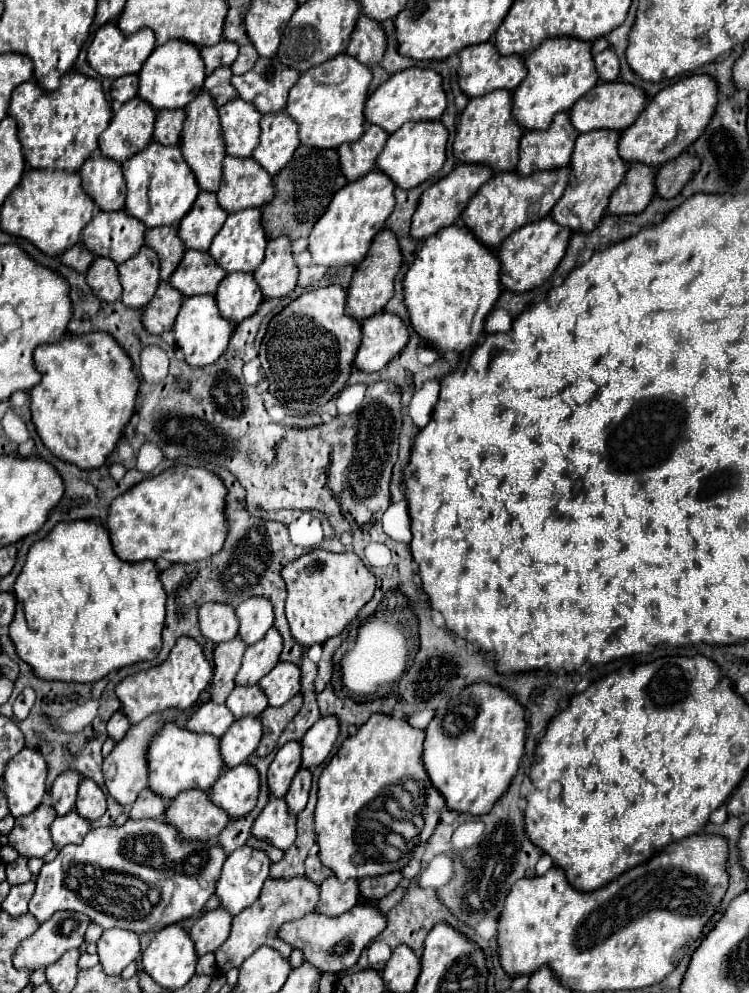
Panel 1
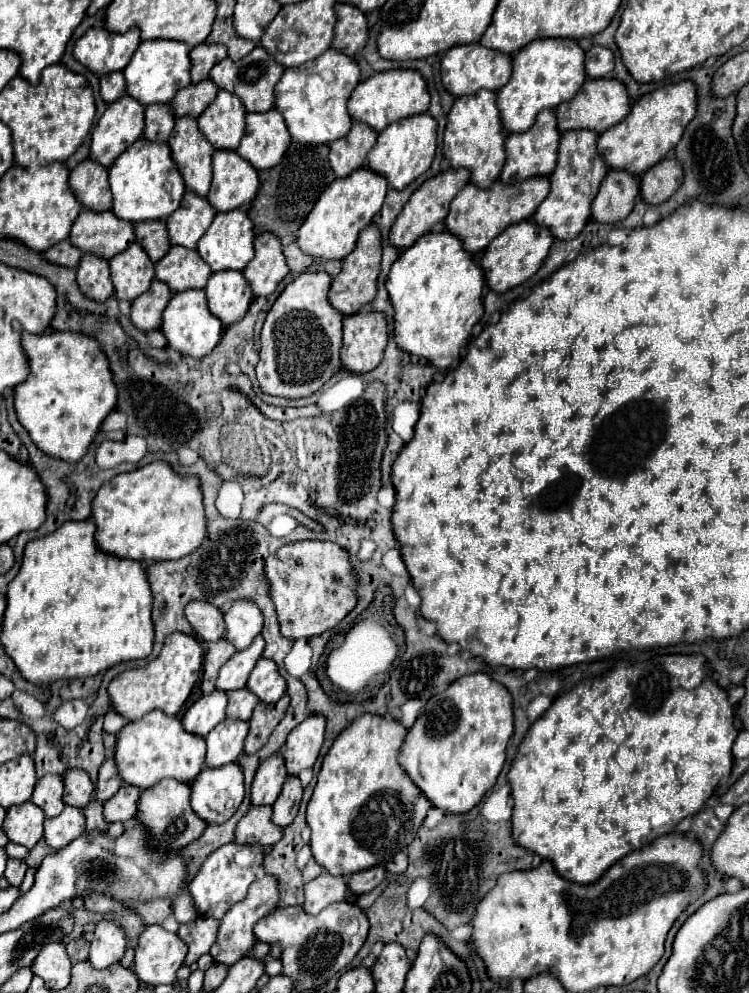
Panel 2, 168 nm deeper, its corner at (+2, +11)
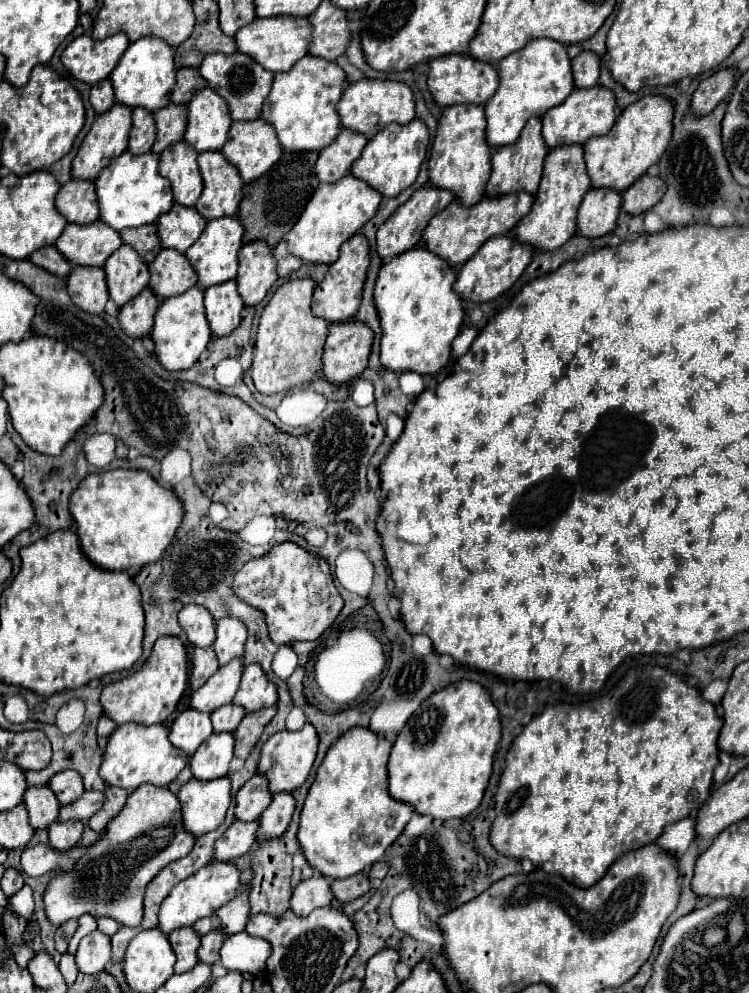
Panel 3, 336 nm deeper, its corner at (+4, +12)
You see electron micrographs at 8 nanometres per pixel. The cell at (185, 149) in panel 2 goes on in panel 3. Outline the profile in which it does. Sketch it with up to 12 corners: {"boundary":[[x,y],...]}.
{"boundary":[[185,141],[161,153],[159,173],[177,203],[195,205],[203,189],[197,153]]}

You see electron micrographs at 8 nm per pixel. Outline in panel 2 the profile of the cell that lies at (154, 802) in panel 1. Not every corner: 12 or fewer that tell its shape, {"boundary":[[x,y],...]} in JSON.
{"boundary":[[123,784],[103,804],[103,818],[127,822],[135,816],[137,786]]}

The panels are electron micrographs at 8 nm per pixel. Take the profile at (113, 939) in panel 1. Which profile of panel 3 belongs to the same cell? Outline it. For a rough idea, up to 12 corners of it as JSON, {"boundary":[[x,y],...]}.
{"boundary":[[85,935],[75,959],[81,973],[95,975],[111,961],[111,937]]}

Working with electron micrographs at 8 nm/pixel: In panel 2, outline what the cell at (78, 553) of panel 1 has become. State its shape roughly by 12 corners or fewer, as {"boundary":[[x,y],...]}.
{"boundary":[[25,546],[1,644],[33,684],[151,654],[143,564]]}

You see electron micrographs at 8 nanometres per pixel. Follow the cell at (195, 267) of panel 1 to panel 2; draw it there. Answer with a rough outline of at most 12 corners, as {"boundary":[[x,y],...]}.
{"boundary":[[171,246],[155,278],[171,292],[199,290],[211,270],[189,248]]}

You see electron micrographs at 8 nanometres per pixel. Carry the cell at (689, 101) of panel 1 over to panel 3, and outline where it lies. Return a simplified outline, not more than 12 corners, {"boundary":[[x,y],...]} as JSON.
{"boundary":[[645,95],[583,145],[593,187],[625,191],[671,141],[675,109]]}

